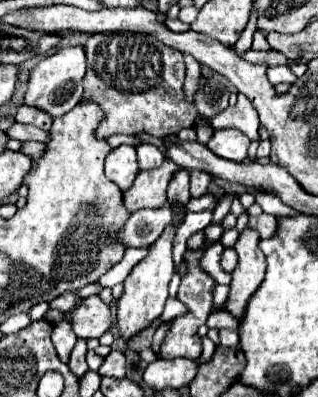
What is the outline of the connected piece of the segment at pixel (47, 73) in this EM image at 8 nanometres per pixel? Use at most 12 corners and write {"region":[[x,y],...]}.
{"region":[[82,46],[46,56],[28,82],[24,102],[50,116],[82,98]]}

